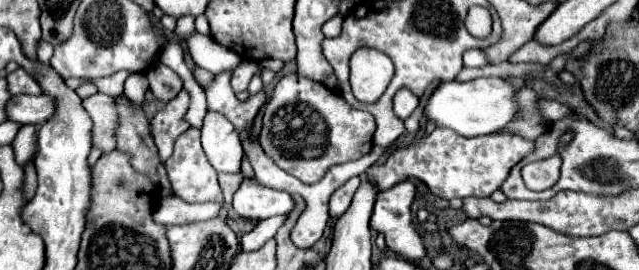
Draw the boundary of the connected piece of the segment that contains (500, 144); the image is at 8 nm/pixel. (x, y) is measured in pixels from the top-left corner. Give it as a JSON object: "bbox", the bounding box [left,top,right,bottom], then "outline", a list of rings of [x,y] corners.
{"bbox":[367,127,535,199],"outline":[[[437,127],[433,133],[421,137],[409,147],[397,149],[383,165],[367,171],[367,181],[385,191],[405,179],[423,181],[435,197],[455,199],[459,187],[473,187],[479,183],[503,183],[503,171],[511,171],[521,159],[535,151],[535,143],[513,133],[493,133],[481,137],[461,137],[451,129]]]}

